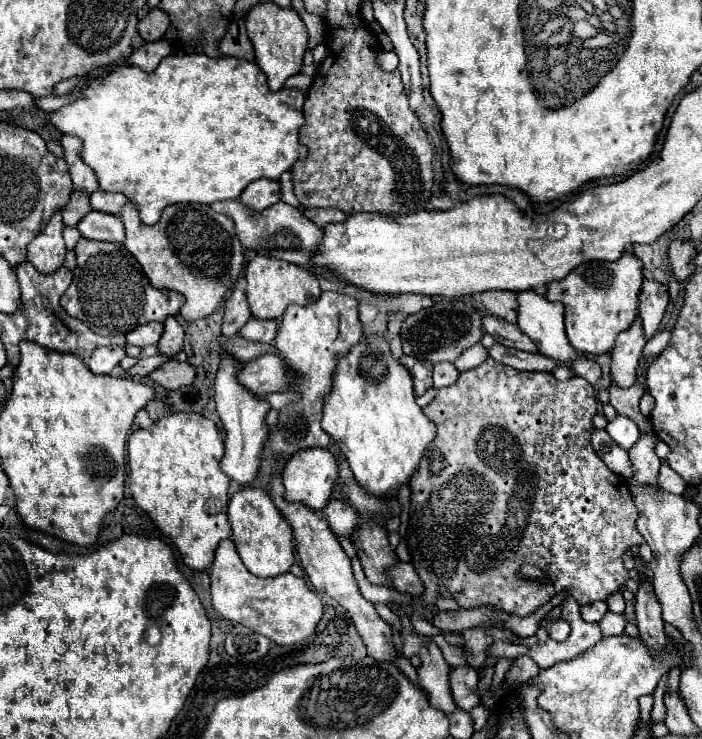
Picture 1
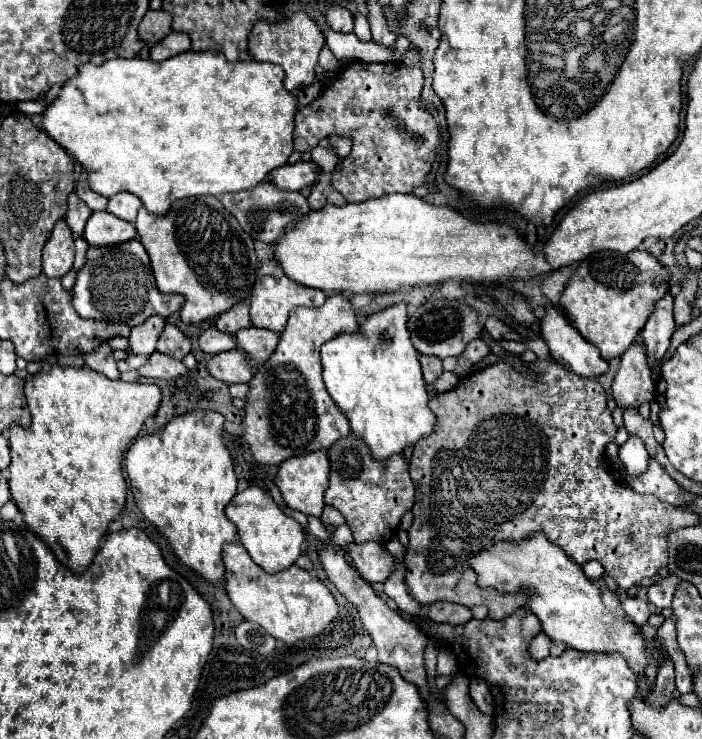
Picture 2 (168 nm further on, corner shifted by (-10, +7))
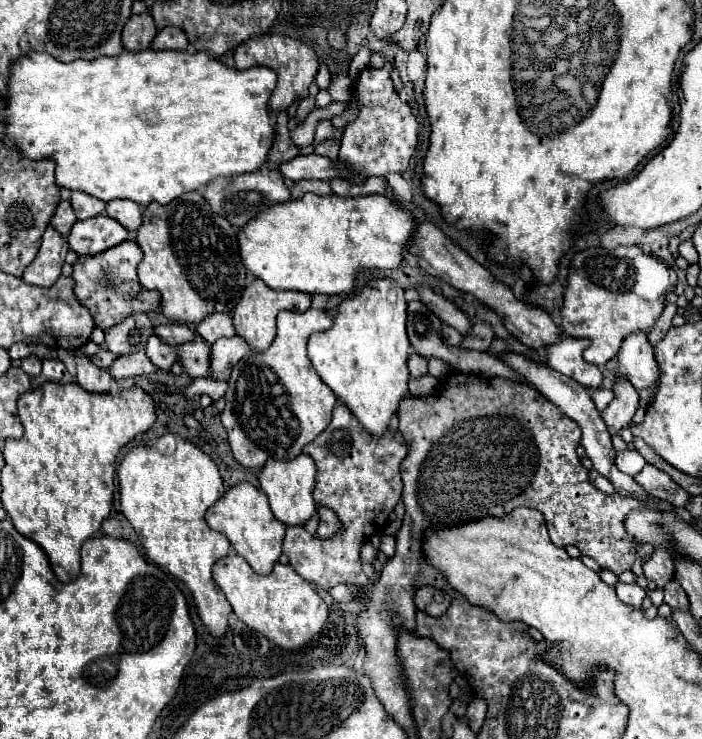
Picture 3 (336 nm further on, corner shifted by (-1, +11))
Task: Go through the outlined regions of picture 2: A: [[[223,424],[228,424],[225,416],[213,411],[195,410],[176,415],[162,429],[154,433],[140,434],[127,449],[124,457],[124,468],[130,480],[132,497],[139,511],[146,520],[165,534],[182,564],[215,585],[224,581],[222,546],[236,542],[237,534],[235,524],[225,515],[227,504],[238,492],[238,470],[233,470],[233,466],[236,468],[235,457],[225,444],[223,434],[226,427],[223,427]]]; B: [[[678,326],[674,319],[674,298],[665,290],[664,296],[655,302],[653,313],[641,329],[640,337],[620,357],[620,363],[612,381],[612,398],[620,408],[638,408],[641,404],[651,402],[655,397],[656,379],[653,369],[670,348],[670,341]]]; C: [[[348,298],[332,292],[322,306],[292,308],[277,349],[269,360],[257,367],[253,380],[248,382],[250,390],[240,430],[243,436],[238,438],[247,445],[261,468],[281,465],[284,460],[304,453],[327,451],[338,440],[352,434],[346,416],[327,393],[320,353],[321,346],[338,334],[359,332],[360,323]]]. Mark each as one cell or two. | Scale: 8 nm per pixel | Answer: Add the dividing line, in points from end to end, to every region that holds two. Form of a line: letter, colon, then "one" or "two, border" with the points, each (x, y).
A: one
B: two, border (640, 336), (645, 344), (648, 365), (652, 369)
C: one

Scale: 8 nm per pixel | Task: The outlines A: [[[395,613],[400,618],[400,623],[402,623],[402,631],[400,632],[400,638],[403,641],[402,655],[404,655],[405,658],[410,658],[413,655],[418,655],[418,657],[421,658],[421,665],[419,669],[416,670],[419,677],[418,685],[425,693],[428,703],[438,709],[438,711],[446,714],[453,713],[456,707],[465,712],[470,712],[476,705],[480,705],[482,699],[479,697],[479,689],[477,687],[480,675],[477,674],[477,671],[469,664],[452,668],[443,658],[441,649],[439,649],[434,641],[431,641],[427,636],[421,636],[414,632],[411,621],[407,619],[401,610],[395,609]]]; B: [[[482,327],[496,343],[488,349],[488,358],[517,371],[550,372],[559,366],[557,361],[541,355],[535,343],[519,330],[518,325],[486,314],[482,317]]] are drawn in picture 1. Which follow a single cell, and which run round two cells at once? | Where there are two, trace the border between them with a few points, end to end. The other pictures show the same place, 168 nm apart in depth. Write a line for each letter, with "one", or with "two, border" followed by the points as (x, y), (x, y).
A: two, border (452, 668), (449, 673), (449, 684), (452, 699), (457, 706)
B: two, border (496, 344), (503, 344), (529, 352), (538, 352)

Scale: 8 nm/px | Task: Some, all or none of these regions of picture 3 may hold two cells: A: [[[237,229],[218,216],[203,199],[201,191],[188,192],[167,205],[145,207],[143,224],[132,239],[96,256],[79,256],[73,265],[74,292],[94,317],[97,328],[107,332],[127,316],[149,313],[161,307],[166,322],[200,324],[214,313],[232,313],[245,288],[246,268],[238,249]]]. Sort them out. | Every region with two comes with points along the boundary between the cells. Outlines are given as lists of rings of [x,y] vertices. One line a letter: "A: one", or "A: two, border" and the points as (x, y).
A: two, border (133, 237), (142, 252), (136, 266), (139, 283), (160, 295), (160, 306)

